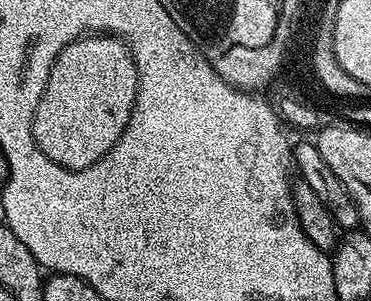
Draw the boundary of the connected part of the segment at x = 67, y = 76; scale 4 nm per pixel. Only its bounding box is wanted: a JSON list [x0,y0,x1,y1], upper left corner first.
[33,34,140,172]

